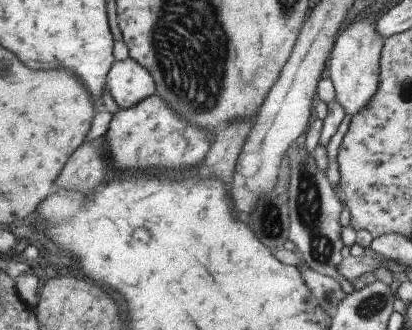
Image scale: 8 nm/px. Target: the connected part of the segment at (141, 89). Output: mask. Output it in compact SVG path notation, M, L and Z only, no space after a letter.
M132 59L114 61L105 76L105 88L119 109L127 109L155 94L151 76Z

